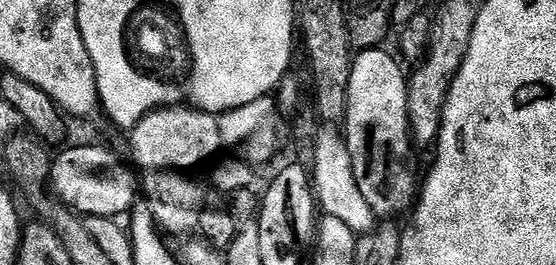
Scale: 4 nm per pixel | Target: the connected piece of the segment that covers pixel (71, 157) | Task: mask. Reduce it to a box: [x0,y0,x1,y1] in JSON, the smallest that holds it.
[51,144,138,218]

